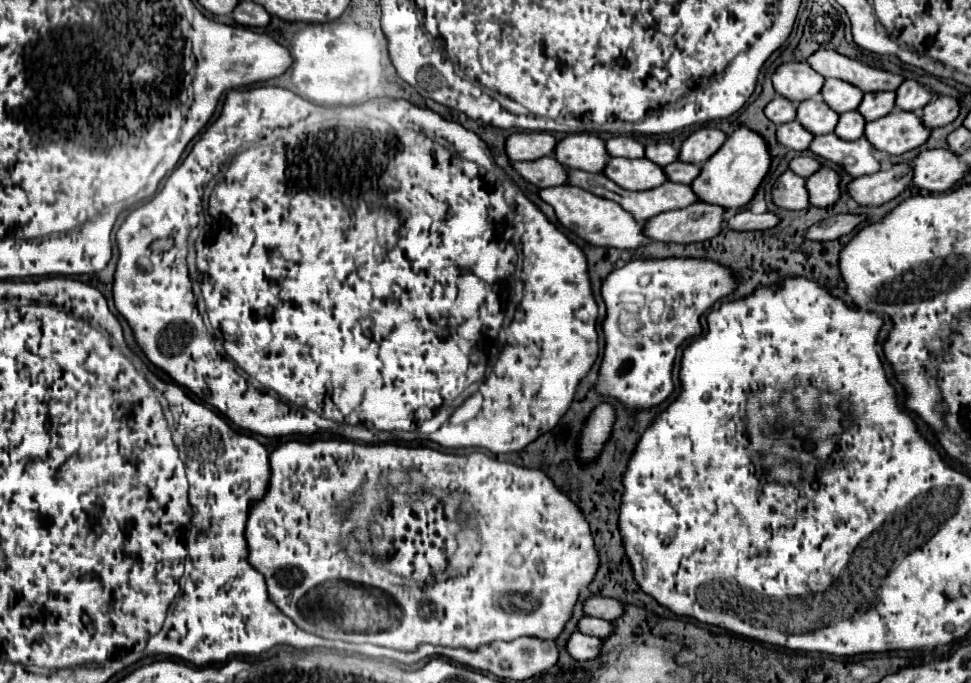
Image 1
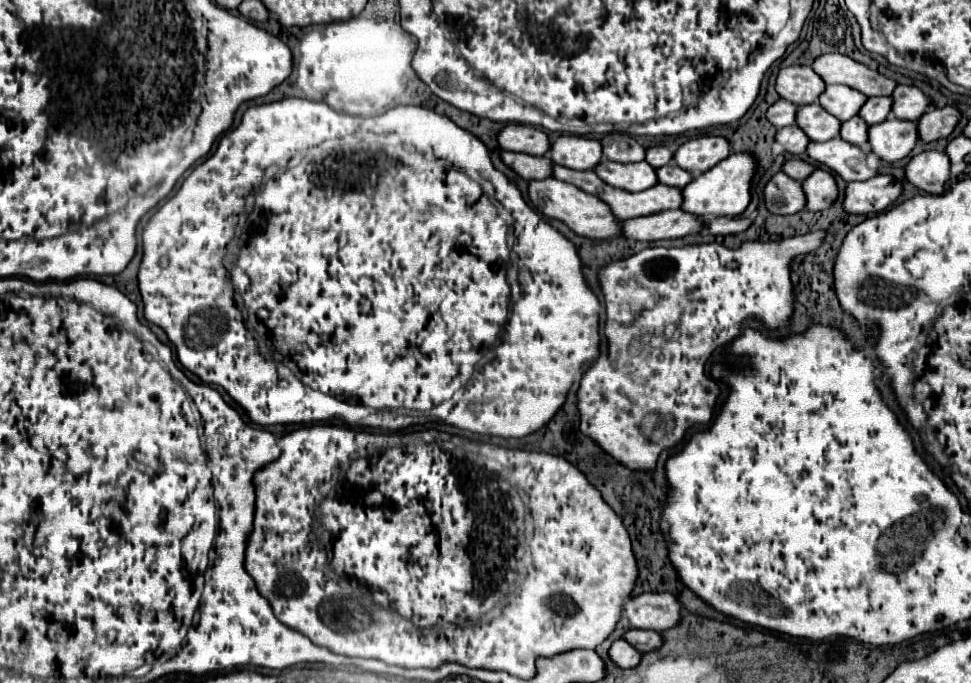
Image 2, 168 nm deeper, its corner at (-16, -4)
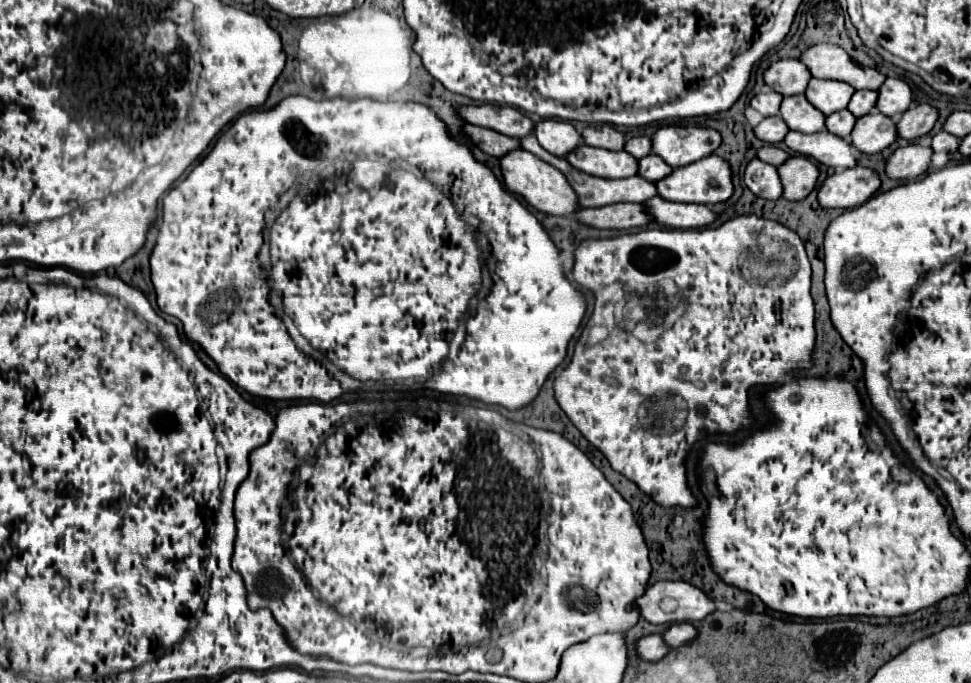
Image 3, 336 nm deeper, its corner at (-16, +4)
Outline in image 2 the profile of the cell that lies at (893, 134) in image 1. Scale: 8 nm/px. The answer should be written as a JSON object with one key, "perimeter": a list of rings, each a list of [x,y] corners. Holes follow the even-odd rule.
{"perimeter":[[[888,118],[868,128],[868,144],[870,144],[870,150],[880,160],[886,160],[886,162],[902,160],[918,144],[916,124]]]}

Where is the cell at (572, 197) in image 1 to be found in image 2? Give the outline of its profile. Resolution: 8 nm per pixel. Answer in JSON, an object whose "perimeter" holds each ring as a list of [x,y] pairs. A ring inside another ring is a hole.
{"perimeter":[[[552,176],[544,178],[544,180],[530,180],[528,182],[528,198],[546,218],[556,218],[556,220],[564,222],[570,230],[574,230],[580,236],[604,240],[614,234],[620,234],[620,220],[614,220],[610,208],[600,198],[578,190],[576,186],[572,186],[568,182],[556,180]]]}

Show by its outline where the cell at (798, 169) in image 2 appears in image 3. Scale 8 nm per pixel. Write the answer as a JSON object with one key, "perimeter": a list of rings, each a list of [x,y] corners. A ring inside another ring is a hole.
{"perimeter":[[[764,146],[758,150],[758,158],[772,166],[778,166],[778,164],[784,164],[790,158],[790,154],[778,146]]]}

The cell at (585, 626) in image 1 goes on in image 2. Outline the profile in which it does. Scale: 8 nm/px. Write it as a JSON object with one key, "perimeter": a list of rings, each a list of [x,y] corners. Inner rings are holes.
{"perimeter":[[[632,628],[628,634],[624,634],[624,640],[628,640],[634,648],[640,648],[640,652],[644,652],[644,654],[658,650],[664,644],[664,638],[660,636],[660,632],[636,630],[636,628]]]}

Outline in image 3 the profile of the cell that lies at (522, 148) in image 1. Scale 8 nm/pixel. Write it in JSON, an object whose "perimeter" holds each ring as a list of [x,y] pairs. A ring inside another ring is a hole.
{"perimeter":[[[468,106],[460,108],[460,116],[470,124],[478,124],[482,128],[490,128],[512,138],[524,138],[532,134],[534,128],[534,122],[512,106]]]}

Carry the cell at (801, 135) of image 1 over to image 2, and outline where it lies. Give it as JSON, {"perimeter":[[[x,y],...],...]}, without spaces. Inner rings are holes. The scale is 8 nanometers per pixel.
{"perimeter":[[[794,124],[780,128],[774,138],[776,138],[776,142],[782,144],[784,150],[790,152],[790,154],[802,154],[804,148],[806,148],[806,144],[810,142],[808,136],[804,136],[804,132],[800,132],[800,128],[796,128]]]}

